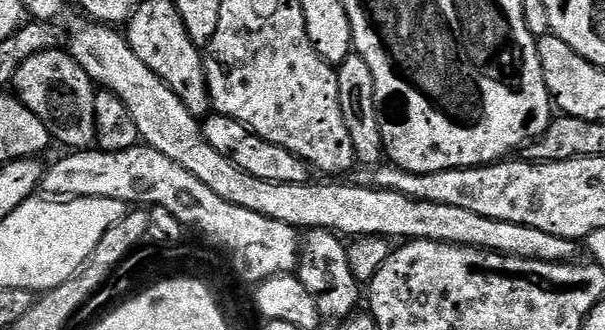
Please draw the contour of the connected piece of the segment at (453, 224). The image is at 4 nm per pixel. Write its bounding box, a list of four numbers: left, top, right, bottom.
[66,19,577,262]

